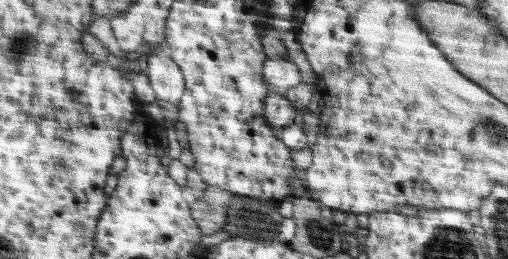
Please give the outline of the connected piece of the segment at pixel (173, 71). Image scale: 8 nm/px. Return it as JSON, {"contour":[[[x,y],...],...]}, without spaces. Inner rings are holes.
{"contour":[[[166,49],[154,50],[147,56],[147,76],[157,99],[177,104],[185,92],[186,79]]]}

